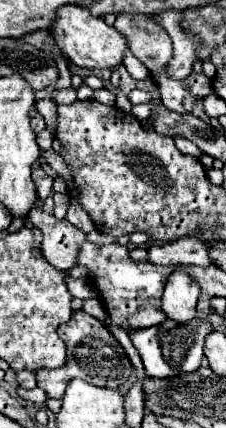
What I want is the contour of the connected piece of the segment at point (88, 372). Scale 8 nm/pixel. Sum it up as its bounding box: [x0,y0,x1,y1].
[37,310,131,398]

